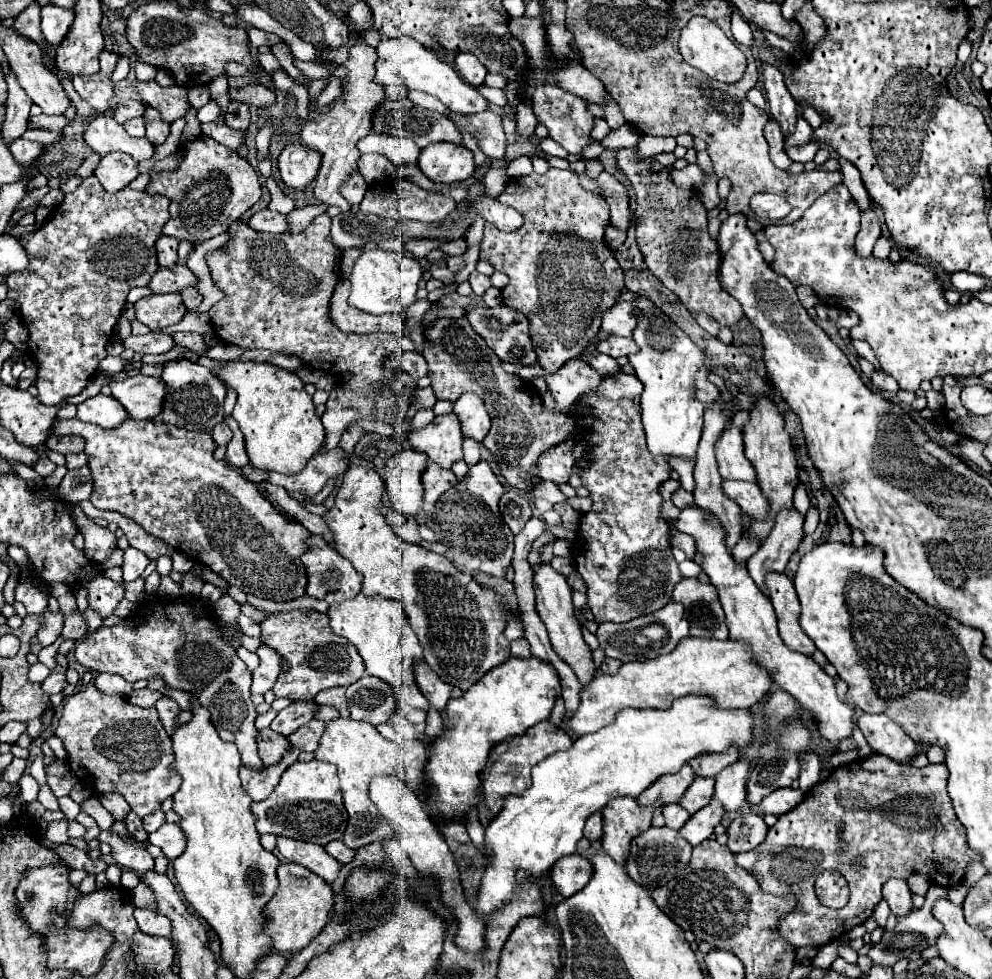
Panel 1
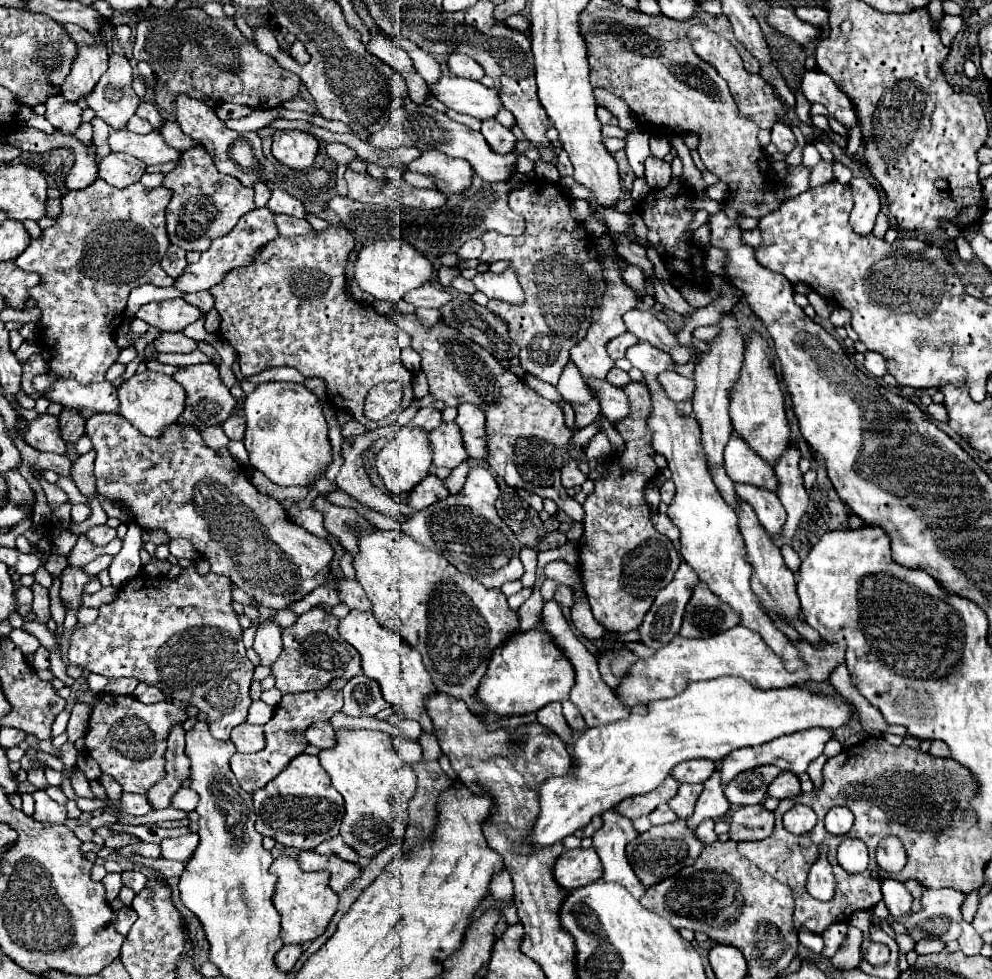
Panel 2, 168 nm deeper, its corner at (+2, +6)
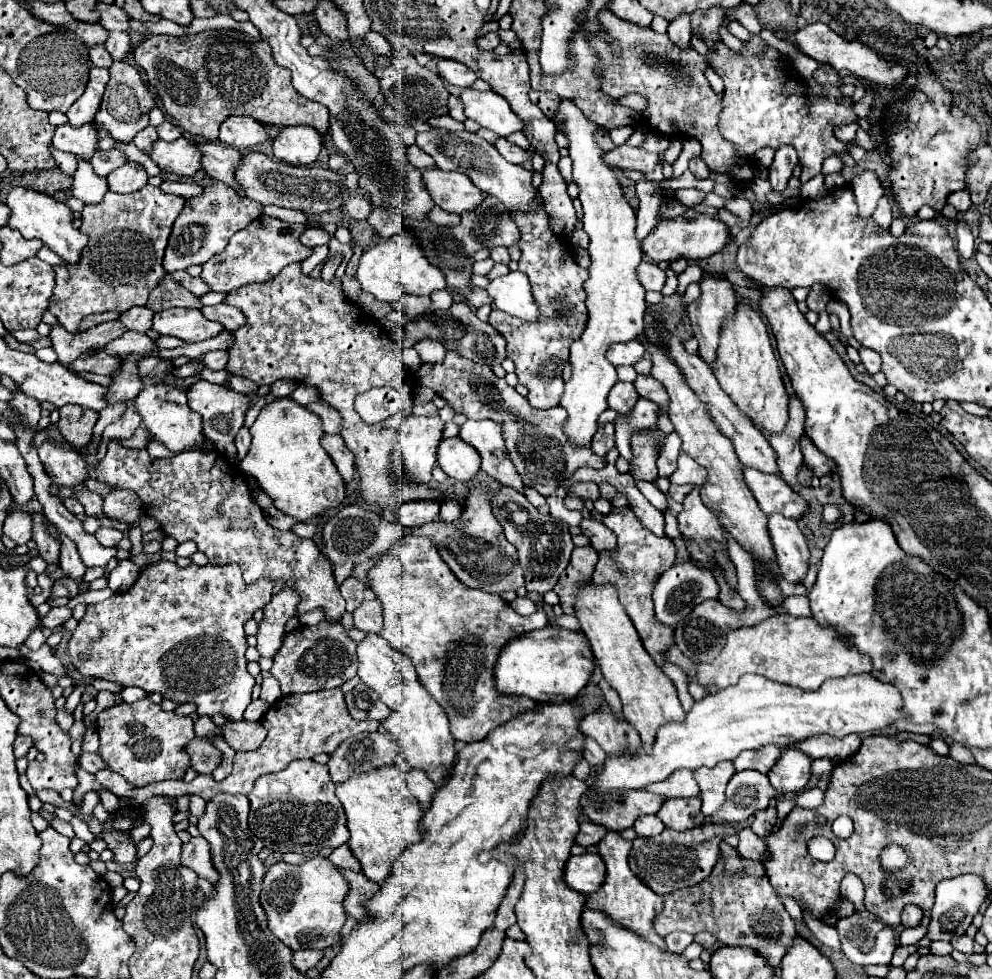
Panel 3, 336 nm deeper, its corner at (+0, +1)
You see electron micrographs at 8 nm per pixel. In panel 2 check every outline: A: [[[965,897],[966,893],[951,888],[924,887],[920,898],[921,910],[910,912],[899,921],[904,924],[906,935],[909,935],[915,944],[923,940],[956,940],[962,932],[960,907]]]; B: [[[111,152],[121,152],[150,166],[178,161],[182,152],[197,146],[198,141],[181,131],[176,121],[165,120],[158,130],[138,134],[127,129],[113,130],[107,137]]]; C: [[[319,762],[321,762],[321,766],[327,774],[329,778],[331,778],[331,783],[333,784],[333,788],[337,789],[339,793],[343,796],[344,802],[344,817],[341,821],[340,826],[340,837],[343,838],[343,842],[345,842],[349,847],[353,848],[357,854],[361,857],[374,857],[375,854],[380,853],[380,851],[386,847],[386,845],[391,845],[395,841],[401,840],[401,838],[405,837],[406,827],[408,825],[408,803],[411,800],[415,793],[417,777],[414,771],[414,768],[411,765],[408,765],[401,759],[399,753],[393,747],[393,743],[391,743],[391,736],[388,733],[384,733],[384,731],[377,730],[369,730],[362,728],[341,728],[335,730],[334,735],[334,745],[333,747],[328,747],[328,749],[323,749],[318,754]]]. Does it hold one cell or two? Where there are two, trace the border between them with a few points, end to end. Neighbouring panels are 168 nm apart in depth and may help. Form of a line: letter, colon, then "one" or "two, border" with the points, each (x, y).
A: one
B: two, border (158, 130), (157, 132), (168, 144), (181, 152)
C: one

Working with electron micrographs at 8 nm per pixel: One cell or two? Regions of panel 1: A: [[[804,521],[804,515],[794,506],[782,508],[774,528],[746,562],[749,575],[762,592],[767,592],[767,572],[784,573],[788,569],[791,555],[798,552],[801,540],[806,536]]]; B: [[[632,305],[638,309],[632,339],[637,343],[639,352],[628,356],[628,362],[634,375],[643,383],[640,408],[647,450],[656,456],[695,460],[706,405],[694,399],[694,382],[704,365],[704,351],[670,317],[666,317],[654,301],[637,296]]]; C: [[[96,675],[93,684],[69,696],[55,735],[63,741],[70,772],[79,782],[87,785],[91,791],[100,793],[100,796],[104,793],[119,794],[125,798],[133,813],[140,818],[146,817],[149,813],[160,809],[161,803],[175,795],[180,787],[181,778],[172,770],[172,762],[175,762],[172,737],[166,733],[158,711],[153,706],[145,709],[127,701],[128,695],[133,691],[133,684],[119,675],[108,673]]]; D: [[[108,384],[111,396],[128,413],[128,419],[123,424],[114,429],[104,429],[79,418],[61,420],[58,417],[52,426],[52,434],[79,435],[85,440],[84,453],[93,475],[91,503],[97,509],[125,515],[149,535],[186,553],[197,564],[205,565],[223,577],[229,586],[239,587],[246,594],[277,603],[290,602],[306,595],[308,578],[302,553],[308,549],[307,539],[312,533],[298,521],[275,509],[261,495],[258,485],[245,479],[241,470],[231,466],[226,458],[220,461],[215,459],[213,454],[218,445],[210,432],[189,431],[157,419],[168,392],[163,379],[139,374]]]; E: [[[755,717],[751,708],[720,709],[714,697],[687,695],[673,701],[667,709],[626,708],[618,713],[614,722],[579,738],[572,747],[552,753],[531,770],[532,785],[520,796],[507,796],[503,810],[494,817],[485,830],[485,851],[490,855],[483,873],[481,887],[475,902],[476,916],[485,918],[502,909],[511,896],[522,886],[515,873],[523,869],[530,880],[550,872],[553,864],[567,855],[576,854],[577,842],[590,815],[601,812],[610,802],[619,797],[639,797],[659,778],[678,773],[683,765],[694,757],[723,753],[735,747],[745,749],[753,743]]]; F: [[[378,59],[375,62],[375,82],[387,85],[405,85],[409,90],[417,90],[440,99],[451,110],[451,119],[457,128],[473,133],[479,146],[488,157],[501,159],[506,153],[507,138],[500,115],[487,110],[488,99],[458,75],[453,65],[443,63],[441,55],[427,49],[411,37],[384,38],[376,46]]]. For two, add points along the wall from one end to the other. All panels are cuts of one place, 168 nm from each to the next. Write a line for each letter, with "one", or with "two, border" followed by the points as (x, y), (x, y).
A: one
B: one
C: two, border (93, 683), (102, 692), (117, 693), (126, 698)
D: two, border (128, 418), (142, 419), (156, 419)
E: one
F: two, border (486, 110), (473, 114), (452, 113)

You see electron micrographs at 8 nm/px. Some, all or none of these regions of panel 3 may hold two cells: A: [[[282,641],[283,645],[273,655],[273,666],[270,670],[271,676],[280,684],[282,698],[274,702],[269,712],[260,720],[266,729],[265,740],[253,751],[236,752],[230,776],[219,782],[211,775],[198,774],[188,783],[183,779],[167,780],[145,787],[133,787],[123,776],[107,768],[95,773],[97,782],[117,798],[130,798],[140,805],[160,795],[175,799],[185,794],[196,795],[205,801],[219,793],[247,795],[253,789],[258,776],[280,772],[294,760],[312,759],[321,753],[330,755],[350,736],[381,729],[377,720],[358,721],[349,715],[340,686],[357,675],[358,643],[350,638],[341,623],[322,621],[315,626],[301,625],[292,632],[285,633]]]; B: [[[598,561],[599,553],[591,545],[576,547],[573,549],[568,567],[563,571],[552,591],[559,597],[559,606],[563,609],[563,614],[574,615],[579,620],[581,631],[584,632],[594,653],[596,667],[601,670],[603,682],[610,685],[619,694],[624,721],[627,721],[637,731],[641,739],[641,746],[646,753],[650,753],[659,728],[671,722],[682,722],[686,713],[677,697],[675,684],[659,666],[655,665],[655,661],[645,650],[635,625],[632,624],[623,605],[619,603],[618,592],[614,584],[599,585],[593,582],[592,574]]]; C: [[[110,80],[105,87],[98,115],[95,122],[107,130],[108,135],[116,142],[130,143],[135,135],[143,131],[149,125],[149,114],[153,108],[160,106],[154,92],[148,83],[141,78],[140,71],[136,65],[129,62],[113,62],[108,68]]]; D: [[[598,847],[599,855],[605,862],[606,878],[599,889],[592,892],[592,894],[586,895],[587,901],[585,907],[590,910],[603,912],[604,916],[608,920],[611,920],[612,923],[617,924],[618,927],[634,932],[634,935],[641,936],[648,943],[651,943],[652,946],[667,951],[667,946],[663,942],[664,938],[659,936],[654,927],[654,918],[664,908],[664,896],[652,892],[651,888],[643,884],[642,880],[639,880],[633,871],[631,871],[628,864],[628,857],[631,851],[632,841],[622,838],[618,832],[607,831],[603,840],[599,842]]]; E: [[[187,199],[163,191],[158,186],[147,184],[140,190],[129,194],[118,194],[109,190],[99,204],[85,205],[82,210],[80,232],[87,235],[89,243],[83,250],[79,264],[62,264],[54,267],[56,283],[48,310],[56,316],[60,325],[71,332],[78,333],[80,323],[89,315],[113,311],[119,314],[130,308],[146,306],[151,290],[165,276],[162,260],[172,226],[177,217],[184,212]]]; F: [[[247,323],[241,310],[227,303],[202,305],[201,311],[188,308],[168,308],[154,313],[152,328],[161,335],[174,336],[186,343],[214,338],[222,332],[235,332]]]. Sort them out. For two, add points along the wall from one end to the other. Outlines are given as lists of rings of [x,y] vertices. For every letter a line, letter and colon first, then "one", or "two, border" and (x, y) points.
A: two, border (339, 687), (310, 692), (282, 695)
B: two, border (591, 579), (586, 578), (576, 589), (576, 595), (573, 600), (574, 614)
C: one
D: one
E: one
F: two, border (199, 311), (208, 319), (220, 323), (224, 329)

